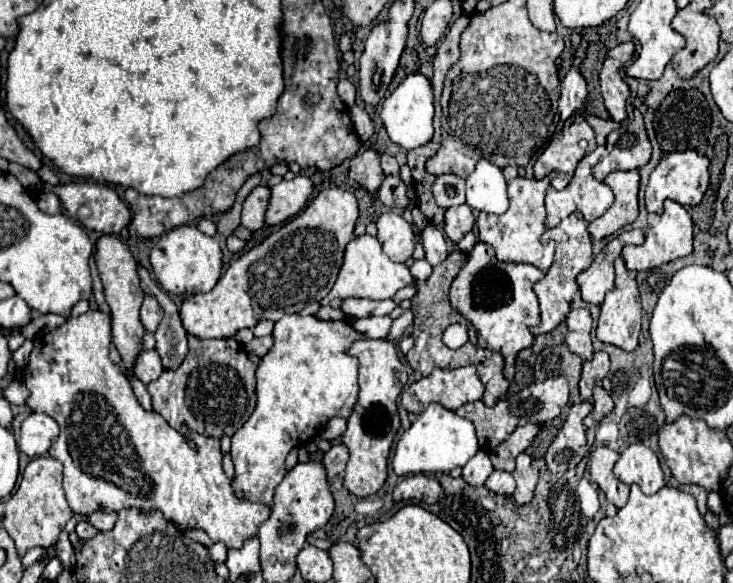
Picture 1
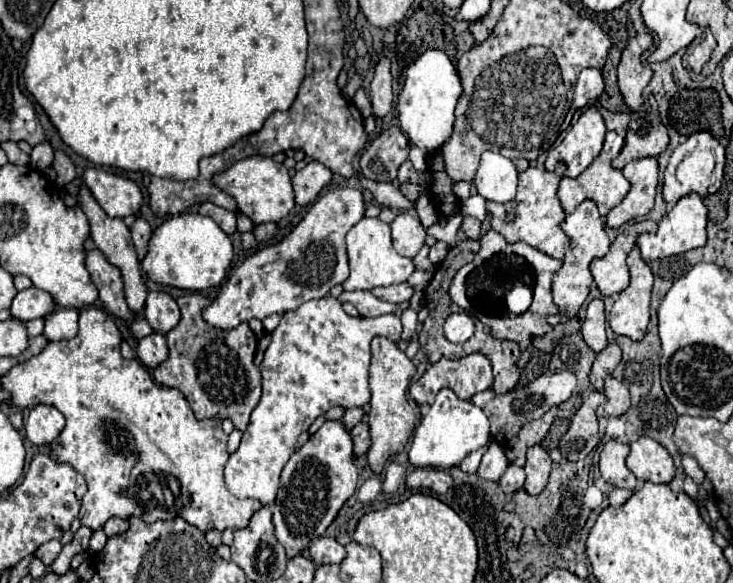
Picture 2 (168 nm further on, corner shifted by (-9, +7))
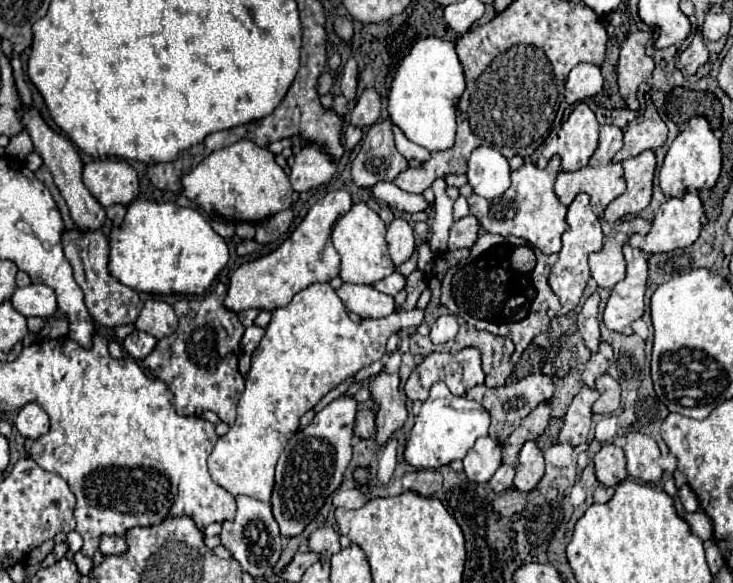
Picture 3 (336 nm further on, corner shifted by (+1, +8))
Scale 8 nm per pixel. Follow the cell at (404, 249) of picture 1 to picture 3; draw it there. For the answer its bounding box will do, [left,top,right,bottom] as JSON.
[386,217,416,265]

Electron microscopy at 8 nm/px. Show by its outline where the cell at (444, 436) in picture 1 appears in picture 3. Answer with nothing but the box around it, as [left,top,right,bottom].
[404,383,490,469]

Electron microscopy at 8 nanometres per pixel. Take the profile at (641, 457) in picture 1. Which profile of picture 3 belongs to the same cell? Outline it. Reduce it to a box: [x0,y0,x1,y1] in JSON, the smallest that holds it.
[622,433,662,483]

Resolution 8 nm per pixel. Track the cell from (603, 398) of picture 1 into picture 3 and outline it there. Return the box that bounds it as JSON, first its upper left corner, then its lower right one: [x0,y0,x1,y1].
[592,375,620,413]

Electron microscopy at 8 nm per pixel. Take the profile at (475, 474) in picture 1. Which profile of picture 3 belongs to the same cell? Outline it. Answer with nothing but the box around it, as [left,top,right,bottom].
[464,437,500,483]

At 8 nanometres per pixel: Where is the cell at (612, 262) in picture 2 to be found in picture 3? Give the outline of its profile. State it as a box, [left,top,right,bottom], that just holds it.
[590,217,650,289]

